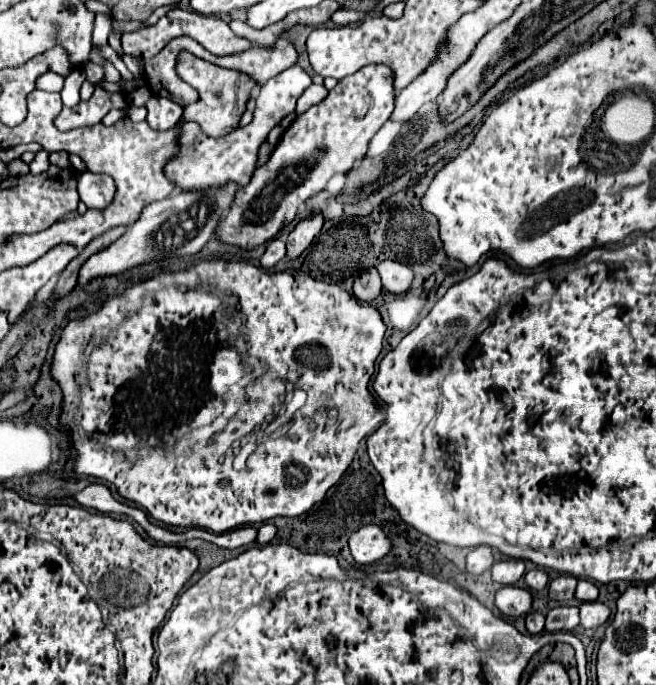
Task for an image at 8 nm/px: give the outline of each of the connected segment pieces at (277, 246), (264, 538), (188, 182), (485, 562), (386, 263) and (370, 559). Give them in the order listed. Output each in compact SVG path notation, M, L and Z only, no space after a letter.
M279 238L271 240L269 246L267 246L267 250L265 250L265 254L263 254L261 260L259 260L259 262L261 262L261 268L271 270L283 256L285 256L285 242L279 240Z
M263 524L259 526L259 536L257 536L257 542L259 544L269 544L277 534L277 528L273 524Z
M291 66L281 74L273 76L265 82L255 98L255 112L253 120L246 126L241 126L221 138L209 138L197 122L179 122L177 124L177 154L165 164L165 176L175 184L179 190L207 190L211 186L227 186L229 180L237 186L247 186L259 158L261 142L267 138L269 132L295 110L299 96L311 86L309 74L299 66Z
M477 546L467 554L469 574L483 574L491 566L493 566L493 550L489 546Z
M383 260L377 264L377 270L381 274L381 282L383 288L391 294L405 294L411 284L413 284L413 270L403 264L403 262L395 262L395 260Z
M375 524L361 526L349 538L349 548L359 564L373 564L375 560L383 558L391 550L391 542L383 534L383 530Z

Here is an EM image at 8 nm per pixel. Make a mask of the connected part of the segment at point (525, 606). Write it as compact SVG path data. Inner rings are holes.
M503 586L495 594L495 606L505 616L523 616L531 610L531 594L519 586Z

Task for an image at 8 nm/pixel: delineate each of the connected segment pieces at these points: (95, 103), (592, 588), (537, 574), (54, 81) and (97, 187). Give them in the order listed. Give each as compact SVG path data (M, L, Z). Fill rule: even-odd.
M95 88L93 96L87 102L79 102L73 108L63 108L59 116L55 118L55 126L61 132L75 130L75 128L85 128L101 122L101 118L115 106L115 100L109 92L103 88Z
M579 580L579 584L577 584L577 592L575 592L575 598L577 600L581 600L581 602L593 602L593 600L597 600L597 594L599 594L599 590L597 590L597 586L593 584L593 582L589 582L589 580Z
M533 568L523 578L525 578L525 584L533 590L543 590L547 584L547 572L543 568Z
M47 72L37 80L37 88L45 92L61 92L63 90L63 78L59 74Z
M83 172L77 178L77 190L81 202L85 202L87 208L93 210L105 210L109 202L113 202L117 186L111 176L107 174L93 174L93 172Z

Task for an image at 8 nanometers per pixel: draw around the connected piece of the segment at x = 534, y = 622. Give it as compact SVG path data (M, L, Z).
M529 612L525 616L525 626L527 626L527 632L529 634L539 634L543 632L543 624L545 624L545 616L539 614L539 612Z

